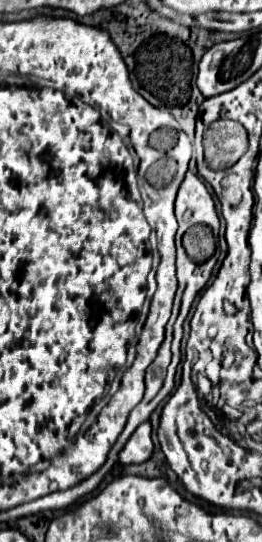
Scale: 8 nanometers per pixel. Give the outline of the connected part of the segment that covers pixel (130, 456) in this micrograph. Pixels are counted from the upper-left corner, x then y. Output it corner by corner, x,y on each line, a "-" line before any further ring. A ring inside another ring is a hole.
145,421
137,427
137,431
127,441
125,449
119,453
119,463
143,463
153,453
153,441
151,441
151,423

